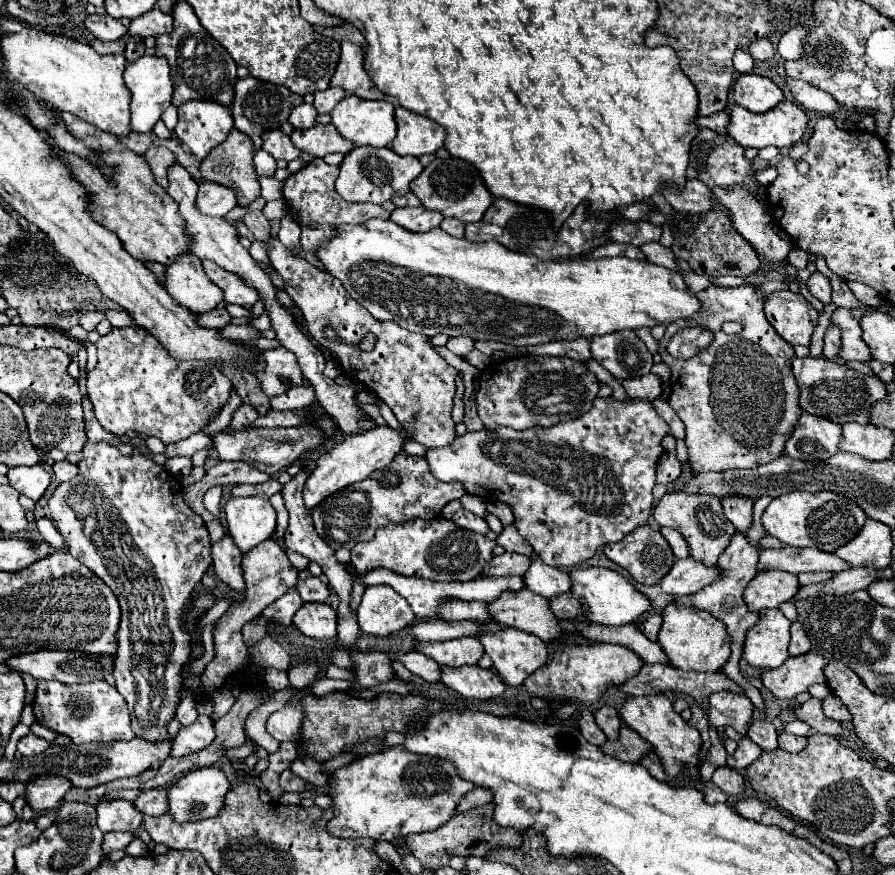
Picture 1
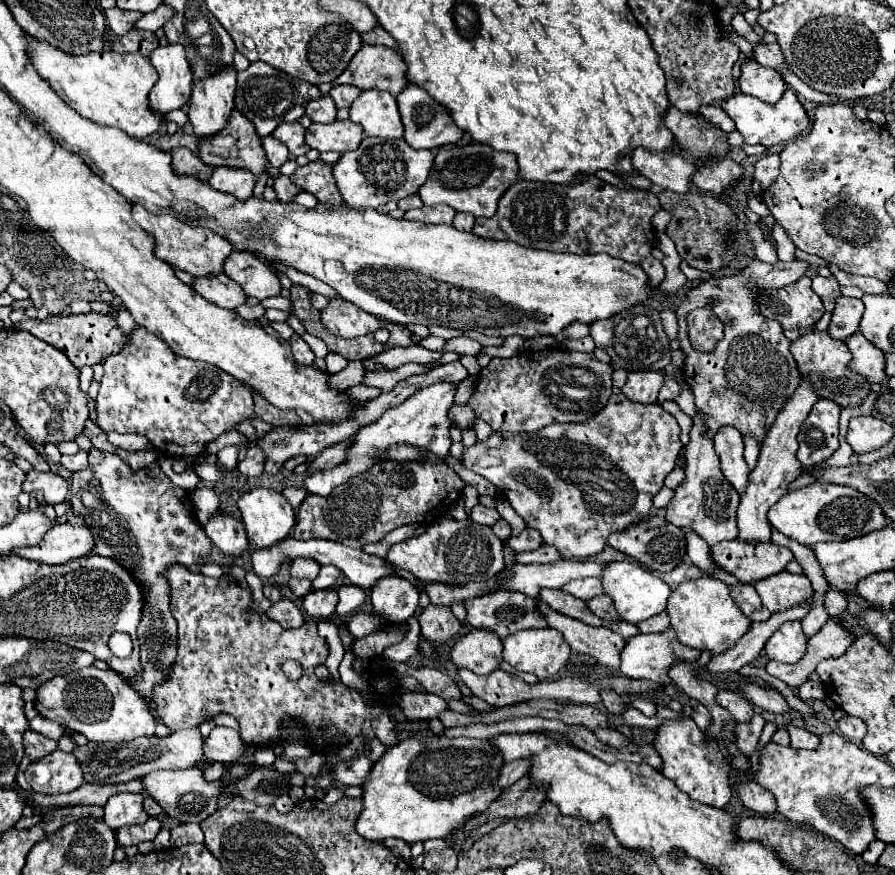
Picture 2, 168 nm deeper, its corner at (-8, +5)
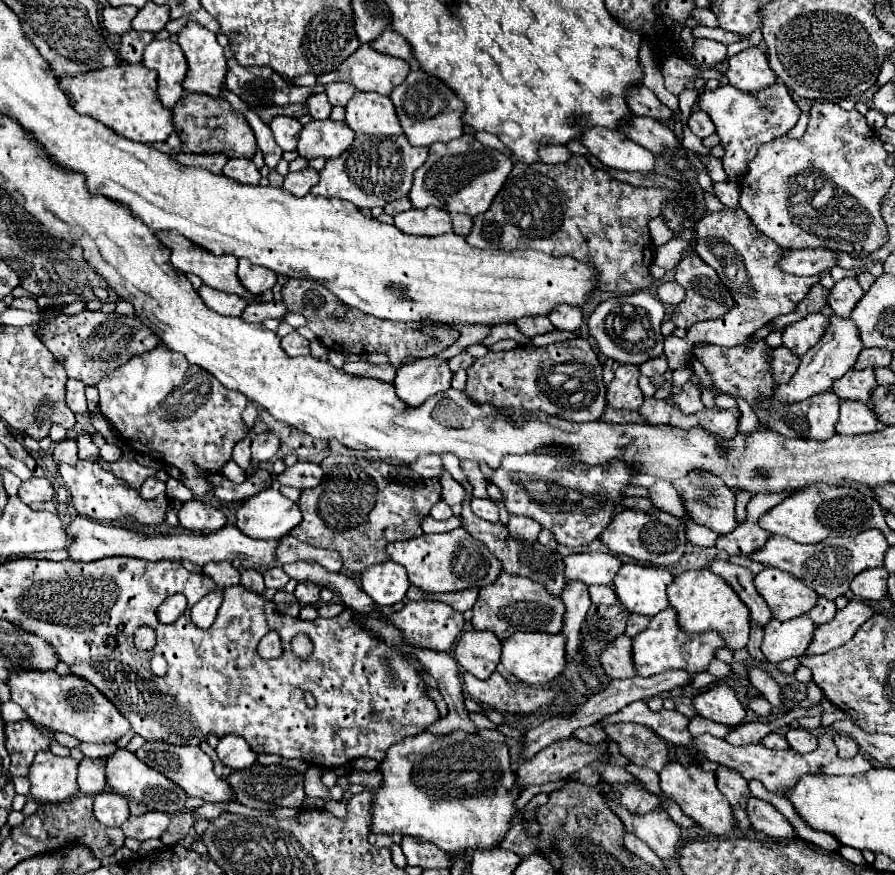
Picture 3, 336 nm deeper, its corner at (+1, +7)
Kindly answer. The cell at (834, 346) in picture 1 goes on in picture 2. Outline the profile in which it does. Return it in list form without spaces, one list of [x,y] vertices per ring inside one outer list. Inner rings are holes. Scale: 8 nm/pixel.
[[[841,295],[835,301],[835,309],[833,309],[833,317],[831,317],[827,333],[833,339],[845,341],[847,337],[851,337],[859,329],[861,315],[863,315],[861,299],[849,299],[849,297]]]

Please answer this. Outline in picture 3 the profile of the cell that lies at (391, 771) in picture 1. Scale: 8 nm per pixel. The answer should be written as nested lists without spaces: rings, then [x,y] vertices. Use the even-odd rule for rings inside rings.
[[[428,731],[408,737],[388,749],[386,759],[380,763],[384,785],[374,793],[372,825],[374,833],[400,833],[432,841],[444,853],[456,857],[468,851],[490,851],[504,839],[508,821],[516,813],[516,799],[520,787],[512,771],[506,743],[486,741],[480,735],[454,731],[450,735],[432,735]]]

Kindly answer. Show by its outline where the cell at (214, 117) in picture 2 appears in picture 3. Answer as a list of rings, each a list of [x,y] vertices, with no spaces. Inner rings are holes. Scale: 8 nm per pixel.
[[[186,23],[176,37],[188,61],[184,89],[218,97],[226,77],[226,57],[216,35],[200,23]]]

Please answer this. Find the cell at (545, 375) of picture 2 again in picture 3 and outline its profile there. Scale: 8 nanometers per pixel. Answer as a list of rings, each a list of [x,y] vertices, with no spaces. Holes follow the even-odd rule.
[[[568,339],[546,347],[520,345],[512,351],[488,351],[476,359],[468,371],[466,393],[478,403],[492,403],[498,407],[514,407],[526,411],[544,411],[548,415],[586,423],[602,417],[606,409],[606,387],[602,383],[602,363],[586,339]],[[548,375],[568,375],[560,387],[548,383]]]

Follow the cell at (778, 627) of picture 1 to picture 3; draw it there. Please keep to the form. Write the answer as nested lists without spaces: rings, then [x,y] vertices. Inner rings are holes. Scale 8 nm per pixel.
[[[806,615],[790,619],[790,621],[776,621],[772,619],[764,629],[762,653],[770,663],[780,663],[790,657],[800,657],[808,649],[814,637],[814,621]]]

